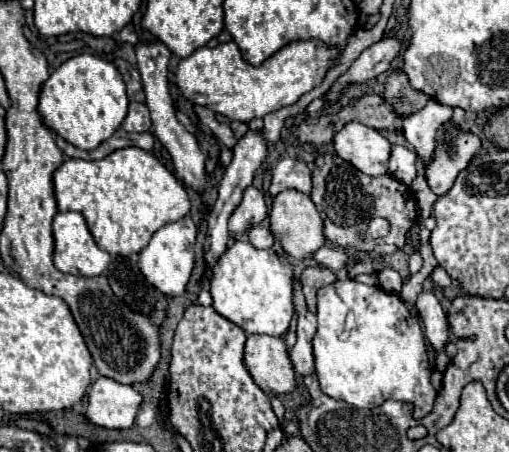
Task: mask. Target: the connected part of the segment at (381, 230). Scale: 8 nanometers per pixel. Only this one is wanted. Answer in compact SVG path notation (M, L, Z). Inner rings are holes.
M371 219L369 221L369 227L367 227L367 233L371 235L371 237L383 237L385 233L387 233L387 221L385 219Z

